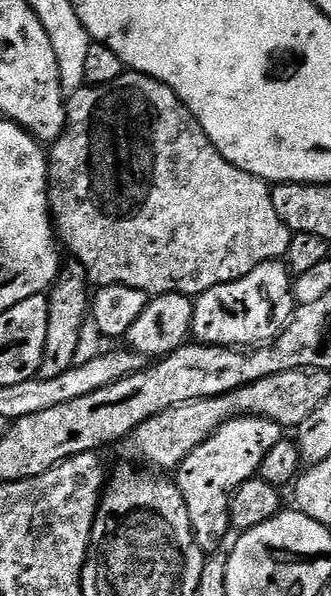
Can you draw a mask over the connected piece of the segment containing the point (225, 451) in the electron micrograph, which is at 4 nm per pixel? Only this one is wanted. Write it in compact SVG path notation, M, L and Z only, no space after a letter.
M230 418L217 429L206 442L199 444L181 461L175 471L175 481L187 504L187 516L191 516L191 528L199 548L213 552L228 534L229 501L233 493L260 471L263 456L283 441L283 427L266 418Z

